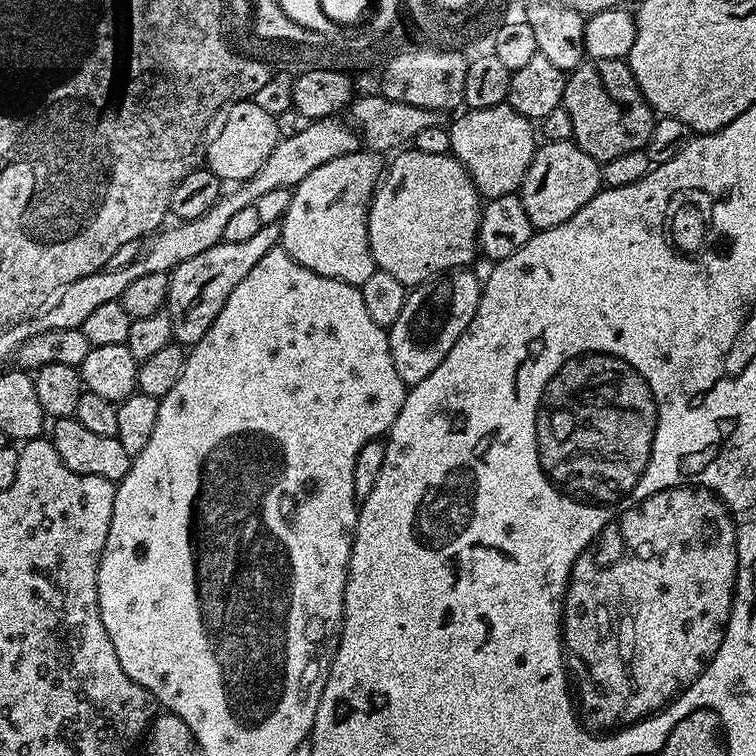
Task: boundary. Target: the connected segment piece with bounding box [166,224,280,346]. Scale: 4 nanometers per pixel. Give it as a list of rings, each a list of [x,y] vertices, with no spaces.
[[[263,224],[258,234],[250,237],[250,242],[221,242],[210,246],[210,250],[202,250],[202,254],[194,254],[194,258],[186,258],[177,268],[173,268],[168,278],[168,302],[166,311],[172,327],[172,339],[181,346],[197,344],[210,330],[214,318],[226,306],[226,298],[254,265],[263,256],[270,254],[272,248],[280,244],[280,225]]]

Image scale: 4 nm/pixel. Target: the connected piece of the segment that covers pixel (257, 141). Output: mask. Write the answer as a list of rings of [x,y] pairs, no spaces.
[[[252,98],[227,105],[214,127],[207,133],[206,143],[202,148],[203,163],[221,182],[249,180],[254,174],[258,174],[258,170],[262,170],[266,158],[270,158],[274,146],[282,139],[280,123],[277,117],[262,110]]]

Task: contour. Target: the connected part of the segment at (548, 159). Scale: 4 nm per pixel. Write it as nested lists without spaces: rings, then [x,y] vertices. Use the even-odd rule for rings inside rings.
[[[549,140],[537,147],[534,158],[522,178],[518,195],[533,229],[553,228],[565,224],[590,198],[602,191],[602,168],[597,160],[590,158],[572,140],[554,142]]]

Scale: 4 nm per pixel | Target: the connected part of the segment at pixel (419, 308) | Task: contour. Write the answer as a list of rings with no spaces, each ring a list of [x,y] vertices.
[[[453,270],[415,285],[409,291],[398,322],[387,329],[394,370],[398,370],[398,378],[402,378],[404,385],[422,382],[422,378],[450,354],[450,346],[462,338],[478,310],[481,287],[481,277],[476,277],[472,270]]]

